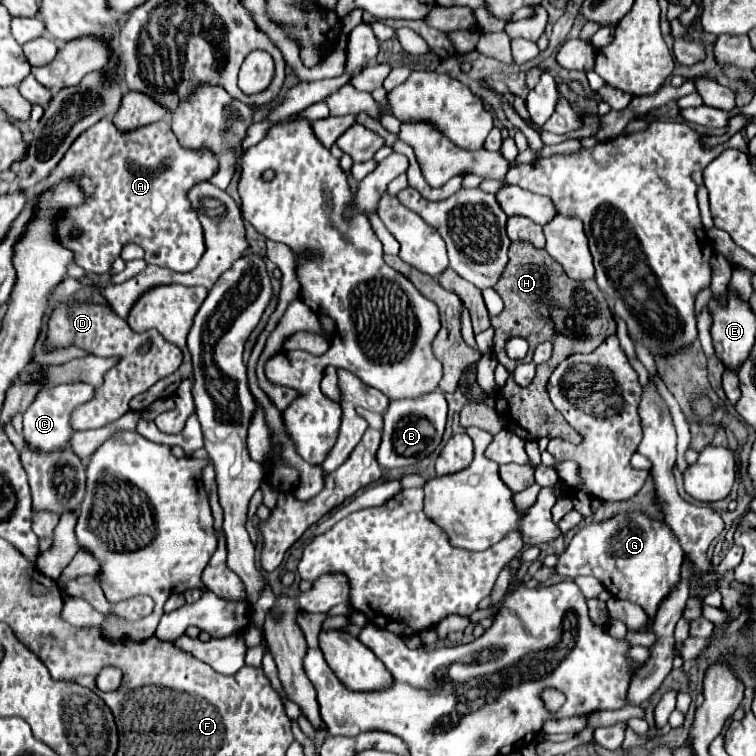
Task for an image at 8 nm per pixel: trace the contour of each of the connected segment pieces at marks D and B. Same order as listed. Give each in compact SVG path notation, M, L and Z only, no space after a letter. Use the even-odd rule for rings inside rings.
M70 300L70 302L60 302L54 308L48 320L44 352L54 352L68 346L78 346L94 356L116 356L120 360L114 366L114 370L108 370L104 374L104 384L94 390L92 400L76 406L70 422L72 430L94 430L116 422L130 410L128 404L134 396L146 392L158 380L174 374L182 364L182 350L172 342L164 340L158 330L146 330L138 334L108 304L100 302ZM148 338L152 340L152 348L146 354L138 354L140 344L146 342Z
M434 390L418 398L392 400L388 410L382 414L384 428L382 428L382 444L378 448L378 464L382 468L402 468L416 464L428 454L432 454L442 440L446 414L448 414L448 404L440 390Z

